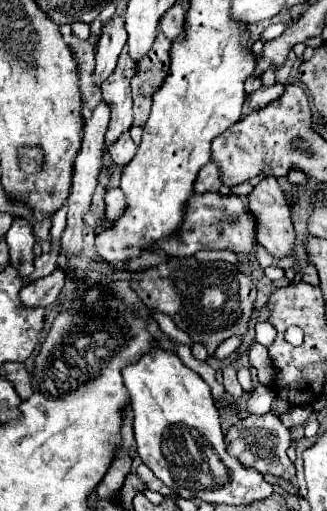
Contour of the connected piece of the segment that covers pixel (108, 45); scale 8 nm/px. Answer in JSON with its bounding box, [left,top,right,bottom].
[92,17,126,87]

